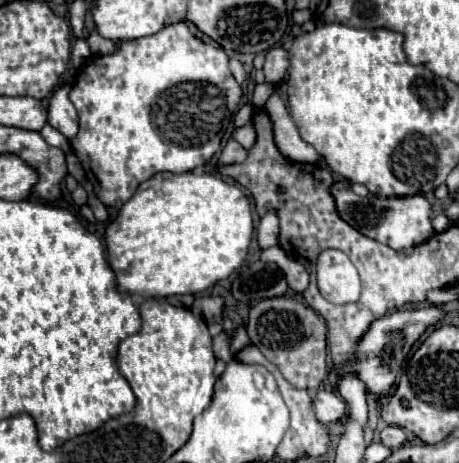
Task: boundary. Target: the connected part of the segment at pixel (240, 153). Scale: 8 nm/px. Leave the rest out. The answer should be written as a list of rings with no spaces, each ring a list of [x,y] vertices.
[[[229,140],[219,156],[219,164],[237,164],[237,162],[243,162],[245,156],[247,156],[247,150],[239,146],[235,140]]]

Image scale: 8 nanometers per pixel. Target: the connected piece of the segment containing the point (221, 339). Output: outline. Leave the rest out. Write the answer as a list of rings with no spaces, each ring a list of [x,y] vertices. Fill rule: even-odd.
[[[223,332],[213,338],[213,354],[215,354],[217,360],[223,360],[223,362],[231,362],[233,360],[231,350],[229,350],[229,338]]]

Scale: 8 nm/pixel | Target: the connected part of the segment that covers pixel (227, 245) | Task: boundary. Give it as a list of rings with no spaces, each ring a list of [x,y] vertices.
[[[159,172],[139,186],[119,214],[105,228],[107,262],[115,274],[117,290],[143,298],[167,298],[173,294],[197,294],[227,278],[247,256],[253,236],[253,216],[247,196],[215,174]]]

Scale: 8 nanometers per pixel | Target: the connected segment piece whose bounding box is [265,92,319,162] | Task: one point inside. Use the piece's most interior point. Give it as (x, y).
(287, 138)

